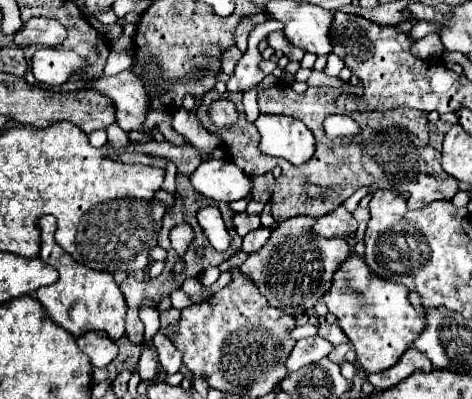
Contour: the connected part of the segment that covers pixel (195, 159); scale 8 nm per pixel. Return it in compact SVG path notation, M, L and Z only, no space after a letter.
M148 140L148 142L138 142L132 144L132 152L136 154L148 154L148 156L158 156L158 158L166 158L170 162L176 164L178 174L188 176L200 166L202 158L198 156L198 152L194 152L194 148L190 144L184 146L174 146L168 140Z

